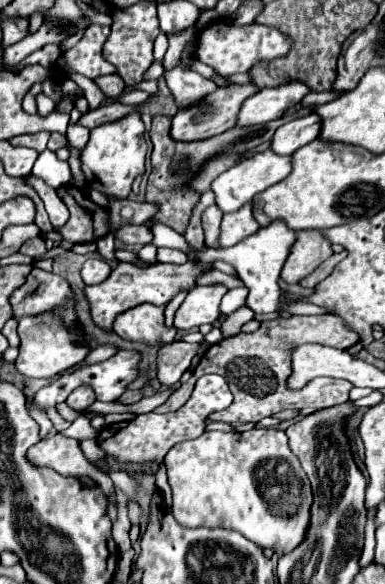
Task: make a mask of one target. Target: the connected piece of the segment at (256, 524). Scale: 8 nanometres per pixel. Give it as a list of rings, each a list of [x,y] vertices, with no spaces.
[[[253,428],[247,432],[203,432],[199,438],[195,440],[187,440],[181,444],[175,444],[167,456],[165,456],[165,464],[167,464],[167,478],[169,478],[169,486],[173,490],[173,504],[171,504],[171,512],[175,516],[175,520],[185,526],[185,528],[231,528],[241,532],[247,540],[255,542],[261,548],[273,548],[277,556],[283,556],[287,552],[291,552],[293,548],[299,546],[299,542],[305,536],[307,524],[309,524],[309,508],[311,508],[311,486],[307,476],[303,474],[303,468],[299,464],[299,460],[295,458],[295,454],[289,450],[287,444],[287,436],[285,432],[277,430],[277,428]]]

